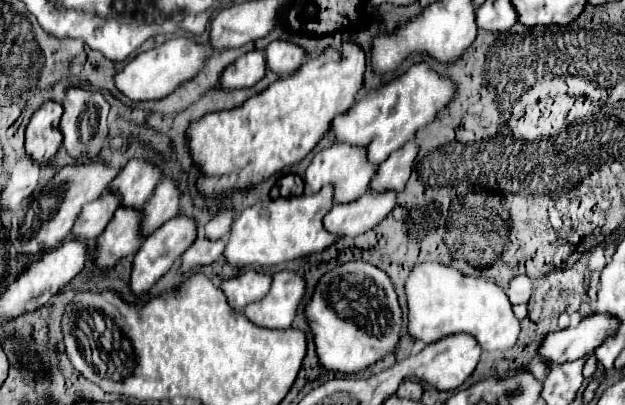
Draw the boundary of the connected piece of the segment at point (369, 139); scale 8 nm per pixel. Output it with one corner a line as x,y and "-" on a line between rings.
415,64
409,72
391,80
389,84
369,94
361,92
351,110
333,118
329,134
335,136
337,142
365,148
369,164
379,166
391,152
399,150
399,146
413,140
413,134
425,124
429,124
435,114
451,102
453,90
455,84
451,80
437,76
427,64

